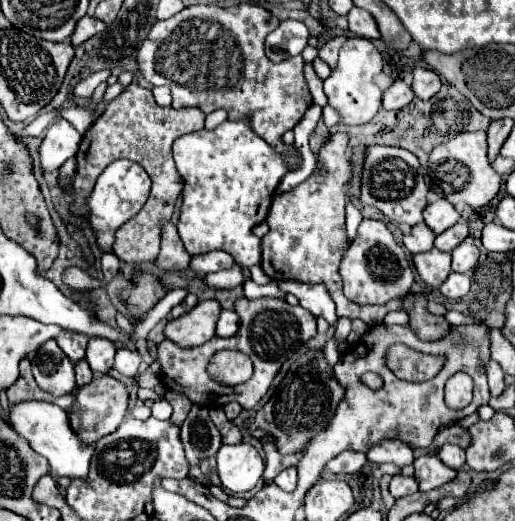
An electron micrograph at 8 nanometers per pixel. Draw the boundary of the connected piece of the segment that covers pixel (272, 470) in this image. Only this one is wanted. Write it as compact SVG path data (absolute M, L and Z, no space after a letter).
M265 442L265 444L263 444L263 450L265 450L265 458L267 458L267 466L265 466L263 478L265 478L267 484L273 482L273 478L275 478L283 468L297 464L297 460L295 460L291 454L289 454L289 456L279 454L277 446L271 444L271 442Z

